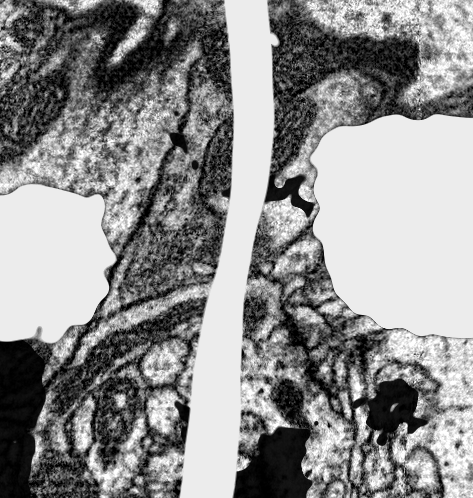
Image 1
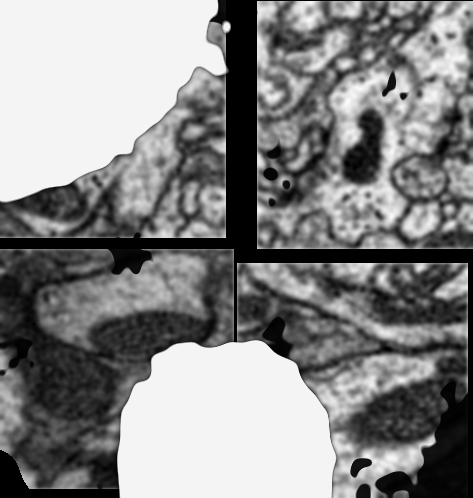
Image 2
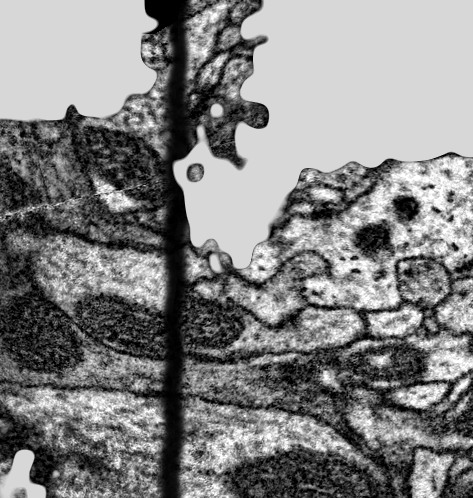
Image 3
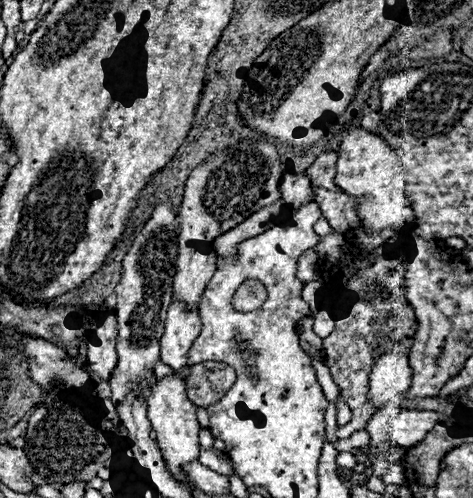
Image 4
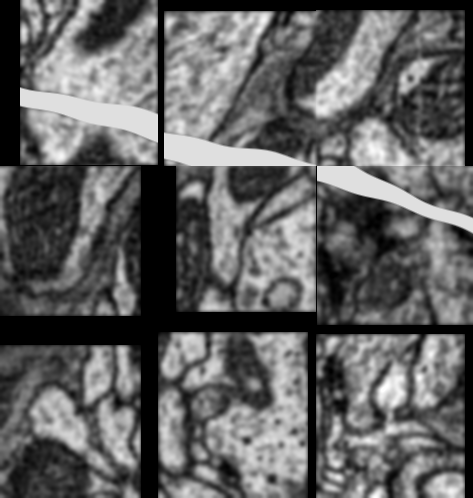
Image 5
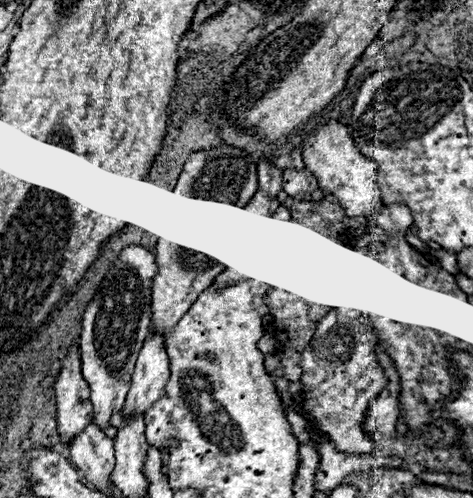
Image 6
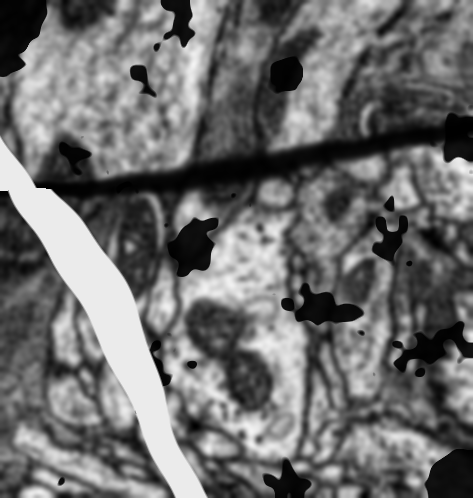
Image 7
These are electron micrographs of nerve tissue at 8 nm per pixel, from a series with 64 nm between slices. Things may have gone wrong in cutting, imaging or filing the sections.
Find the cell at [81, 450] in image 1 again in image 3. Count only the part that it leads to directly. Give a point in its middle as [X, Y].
[418, 397]

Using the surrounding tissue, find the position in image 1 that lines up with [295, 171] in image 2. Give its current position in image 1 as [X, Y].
[315, 344]

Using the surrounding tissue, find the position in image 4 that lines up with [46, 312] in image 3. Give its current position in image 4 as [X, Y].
[309, 7]

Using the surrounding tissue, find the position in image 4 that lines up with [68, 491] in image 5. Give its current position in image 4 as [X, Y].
[82, 450]

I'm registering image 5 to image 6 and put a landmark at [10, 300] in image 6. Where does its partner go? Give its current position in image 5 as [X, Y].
[36, 229]

